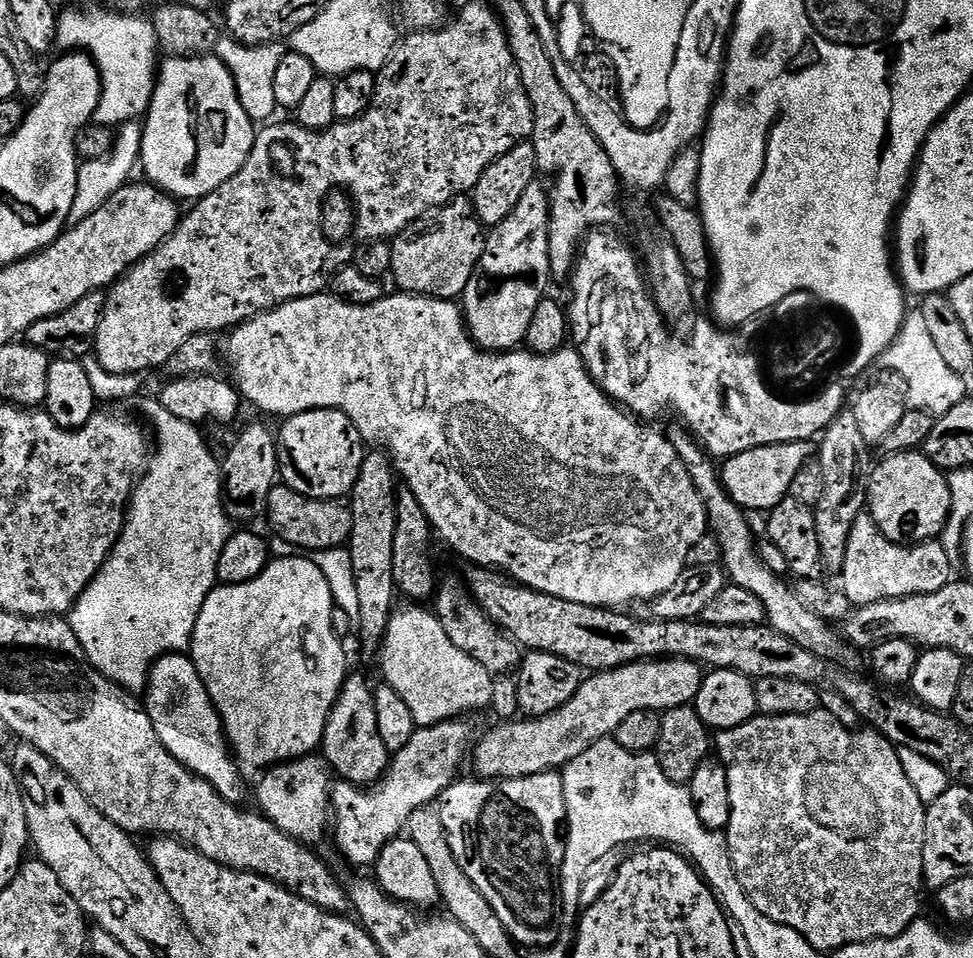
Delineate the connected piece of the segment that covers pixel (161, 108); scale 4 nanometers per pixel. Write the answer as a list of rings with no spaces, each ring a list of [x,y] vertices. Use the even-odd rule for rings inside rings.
[[[173,55],[168,59],[159,65],[152,104],[146,113],[144,144],[140,148],[142,172],[144,168],[148,175],[145,177],[177,201],[199,202],[242,170],[256,144],[258,132],[243,108],[231,70],[219,56]]]

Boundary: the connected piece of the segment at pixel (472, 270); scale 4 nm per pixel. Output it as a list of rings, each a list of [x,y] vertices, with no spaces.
[[[457,198],[431,218],[417,220],[391,241],[391,275],[396,276],[396,284],[400,287],[397,289],[401,293],[455,301],[463,297],[472,283],[480,267],[485,243],[486,228],[476,214],[475,203],[468,198]]]

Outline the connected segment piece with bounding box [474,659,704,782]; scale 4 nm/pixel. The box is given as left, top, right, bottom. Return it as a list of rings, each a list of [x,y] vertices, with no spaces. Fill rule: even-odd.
[[[663,659],[628,664],[626,667],[614,668],[608,672],[595,673],[585,679],[574,694],[574,698],[558,711],[539,718],[520,718],[515,722],[498,726],[502,728],[496,728],[493,732],[486,733],[481,738],[480,745],[474,748],[477,772],[475,775],[485,781],[495,782],[526,778],[539,772],[563,769],[565,764],[577,760],[591,744],[596,744],[599,740],[606,740],[615,735],[618,726],[638,710],[663,713],[670,709],[691,705],[695,701],[698,690],[701,689],[703,677],[704,670],[700,664],[684,659]]]

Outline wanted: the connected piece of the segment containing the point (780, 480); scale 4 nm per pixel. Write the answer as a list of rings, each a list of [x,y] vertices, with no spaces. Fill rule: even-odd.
[[[809,441],[790,442],[762,446],[746,450],[742,454],[725,459],[722,464],[723,485],[727,492],[743,510],[749,513],[771,510],[778,507],[783,500],[789,499],[794,485],[805,471],[804,463],[813,459],[814,448]],[[764,508],[764,509],[763,509]]]

